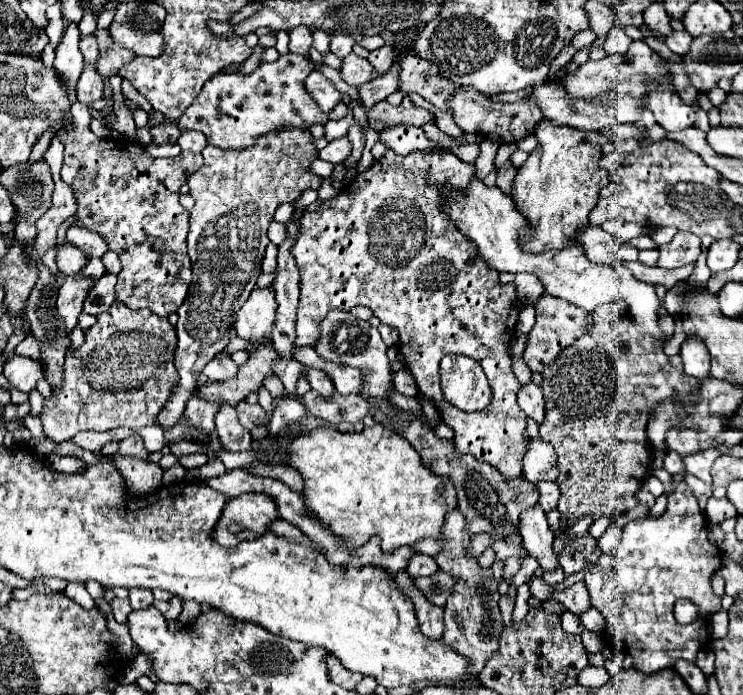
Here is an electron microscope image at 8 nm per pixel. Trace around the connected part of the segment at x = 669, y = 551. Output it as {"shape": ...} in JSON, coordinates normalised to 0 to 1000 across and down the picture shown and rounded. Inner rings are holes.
{"shape":[[[907,706],[899,712],[899,729],[888,744],[853,747],[840,758],[837,776],[821,796],[810,796],[802,813],[789,824],[789,845],[797,873],[802,873],[816,891],[816,914],[826,928],[837,931],[853,945],[853,960],[864,968],[883,968],[904,960],[907,948],[937,948],[937,940],[956,922],[948,885],[969,879],[969,859],[958,850],[958,827],[972,816],[969,790],[953,778],[950,747],[931,709]],[[913,862],[929,862],[942,876],[942,891],[918,899],[907,888],[907,868]]]}

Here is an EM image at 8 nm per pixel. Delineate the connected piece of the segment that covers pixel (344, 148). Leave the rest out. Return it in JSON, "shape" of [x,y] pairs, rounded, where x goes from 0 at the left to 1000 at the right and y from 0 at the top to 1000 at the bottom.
{"shape":[[[458,197],[444,203],[433,217],[431,217],[431,229],[444,232],[444,235],[463,235],[468,229],[474,217],[474,206],[468,203],[468,197]]]}

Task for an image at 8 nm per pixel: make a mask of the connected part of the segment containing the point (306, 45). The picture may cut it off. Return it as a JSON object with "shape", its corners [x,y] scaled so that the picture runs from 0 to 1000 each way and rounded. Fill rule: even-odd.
{"shape":[[[398,39],[396,45],[390,45],[390,73],[393,76],[406,76],[412,79],[420,68],[420,47],[415,39]]]}

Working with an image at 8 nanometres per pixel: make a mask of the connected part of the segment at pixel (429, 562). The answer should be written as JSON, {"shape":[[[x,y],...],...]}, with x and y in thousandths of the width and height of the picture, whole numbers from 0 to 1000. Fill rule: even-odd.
{"shape":[[[565,796],[557,799],[557,801],[549,807],[549,813],[546,813],[546,824],[549,824],[555,833],[560,833],[560,830],[576,830],[576,827],[581,827],[587,819],[590,819],[587,807],[584,807],[581,801],[565,799]]]}

